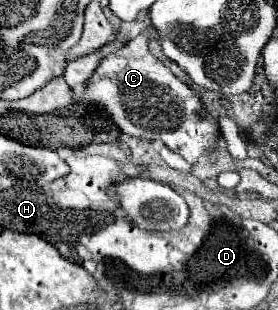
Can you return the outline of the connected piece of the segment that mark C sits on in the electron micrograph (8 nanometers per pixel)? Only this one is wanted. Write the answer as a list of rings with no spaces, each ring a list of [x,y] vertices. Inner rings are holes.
[[[150,25],[136,39],[126,43],[126,47],[104,57],[90,77],[90,103],[108,109],[112,121],[124,133],[138,139],[158,139],[188,163],[196,163],[198,157],[218,149],[218,121],[208,113],[200,97],[148,51],[152,33],[156,33],[156,29]]]

